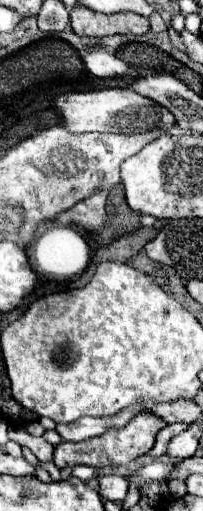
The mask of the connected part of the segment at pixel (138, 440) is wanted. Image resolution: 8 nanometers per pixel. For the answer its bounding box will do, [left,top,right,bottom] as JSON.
[53,412,165,468]

